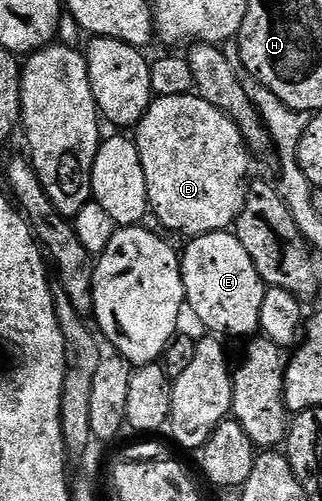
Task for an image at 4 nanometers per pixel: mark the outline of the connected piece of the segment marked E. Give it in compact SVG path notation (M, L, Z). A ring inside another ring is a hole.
M229 230L213 231L207 235L195 235L187 242L190 244L186 252L183 250L180 255L186 303L210 330L207 332L250 337L259 330L260 309L268 303L266 287L262 284L259 264L254 256L244 249L237 234L230 234L234 233Z

